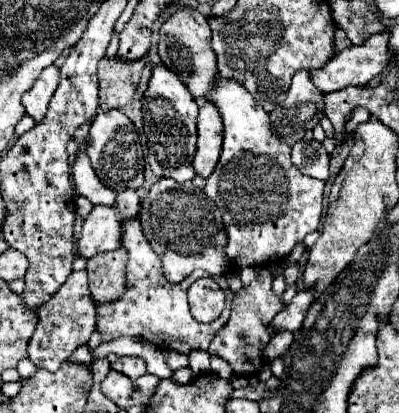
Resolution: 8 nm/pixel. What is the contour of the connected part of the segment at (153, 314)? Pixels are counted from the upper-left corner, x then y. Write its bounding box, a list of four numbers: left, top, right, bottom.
[96,221,234,345]

